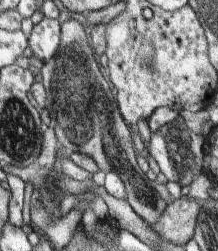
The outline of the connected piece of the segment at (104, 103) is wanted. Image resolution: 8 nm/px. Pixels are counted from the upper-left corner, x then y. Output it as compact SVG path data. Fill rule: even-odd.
M69 18L62 24L61 48L50 61L45 61L39 71L43 82L53 121L52 127L63 149L89 155L99 170L117 172L121 177L127 201L133 212L148 225L159 221L166 204L157 195L157 183L141 171L136 161L136 149L131 138L133 128L129 127L120 114L111 83L98 63L98 57L88 40L88 29L79 21Z

